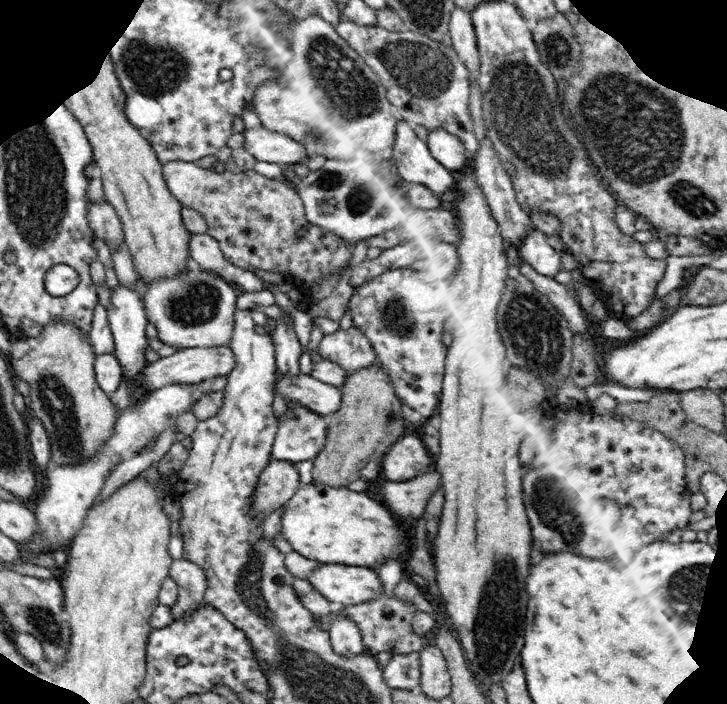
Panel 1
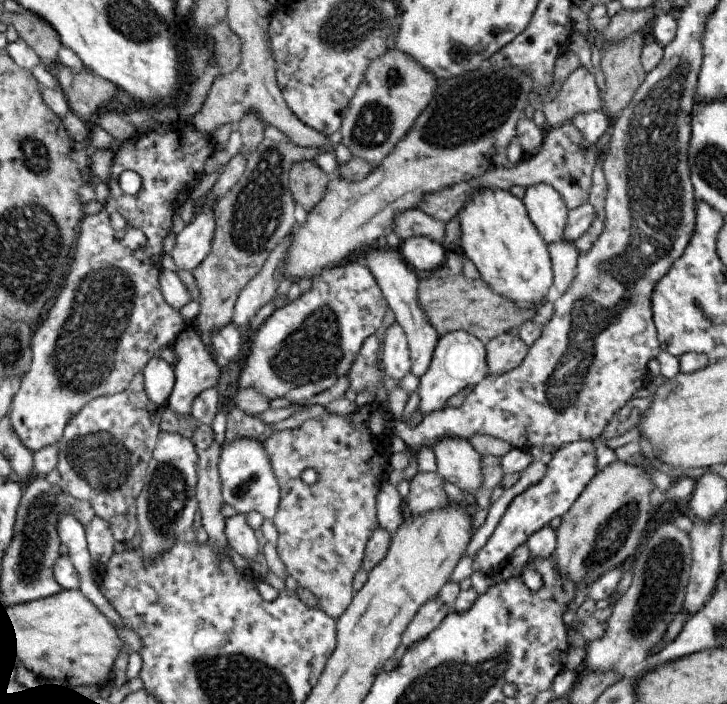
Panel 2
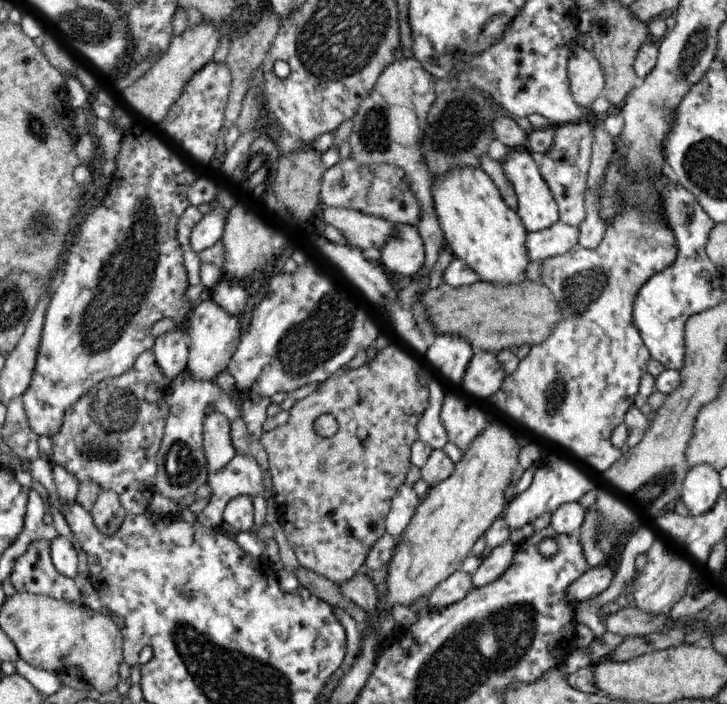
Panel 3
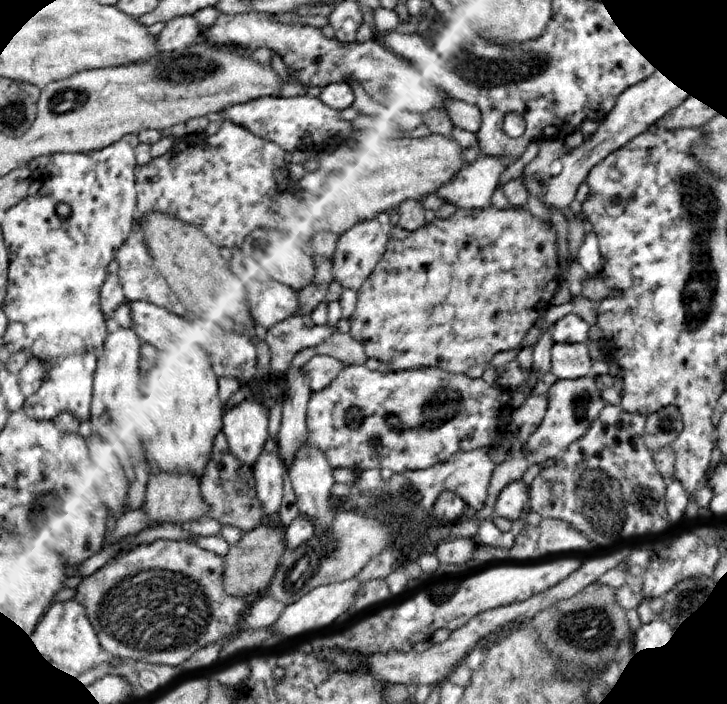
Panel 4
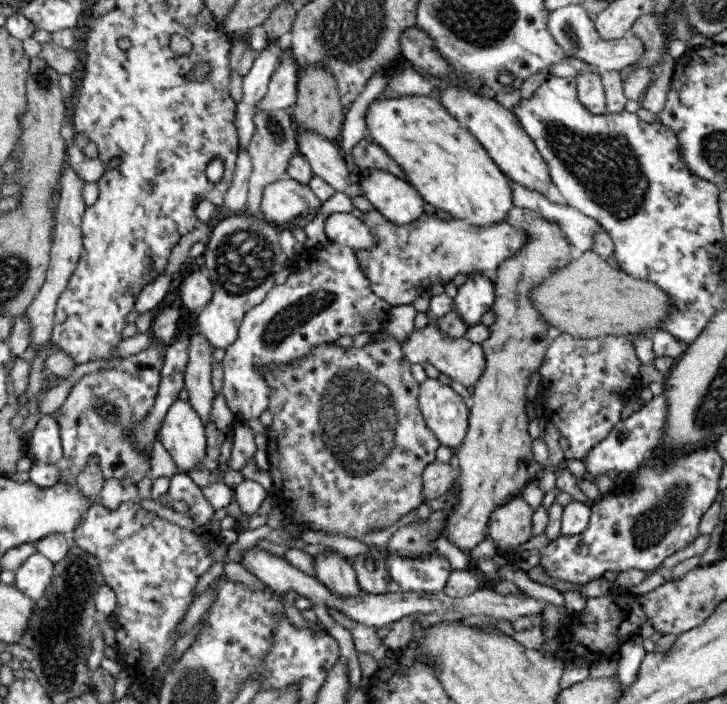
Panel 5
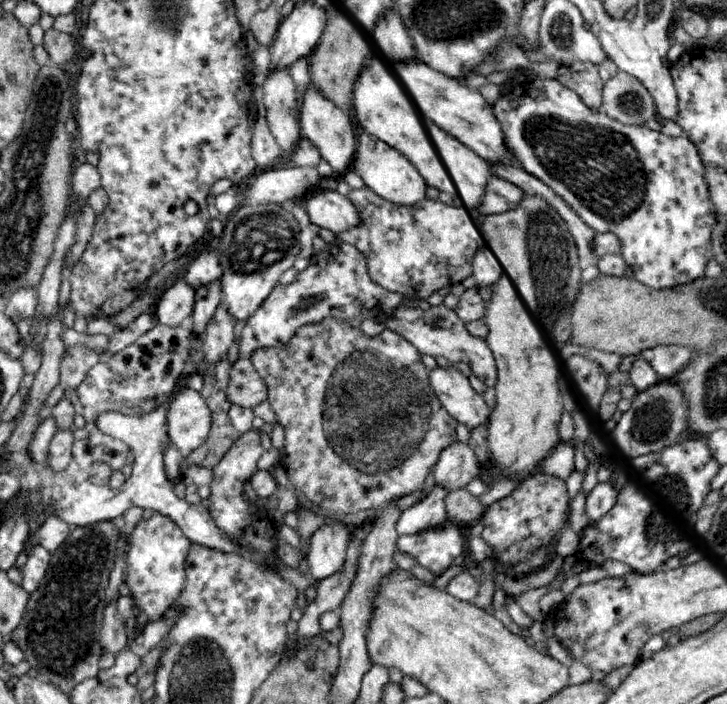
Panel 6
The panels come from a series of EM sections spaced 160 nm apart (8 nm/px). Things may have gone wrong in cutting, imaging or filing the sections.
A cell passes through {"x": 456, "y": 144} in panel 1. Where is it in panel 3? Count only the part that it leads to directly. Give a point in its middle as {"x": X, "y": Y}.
{"x": 171, "y": 350}

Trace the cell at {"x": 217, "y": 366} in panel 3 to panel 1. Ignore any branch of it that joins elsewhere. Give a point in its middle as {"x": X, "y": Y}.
{"x": 412, "y": 157}

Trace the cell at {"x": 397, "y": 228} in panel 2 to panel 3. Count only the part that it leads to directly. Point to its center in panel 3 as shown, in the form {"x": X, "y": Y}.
{"x": 361, "y": 231}

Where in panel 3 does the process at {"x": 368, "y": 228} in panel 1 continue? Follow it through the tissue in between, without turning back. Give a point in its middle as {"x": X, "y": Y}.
{"x": 241, "y": 476}

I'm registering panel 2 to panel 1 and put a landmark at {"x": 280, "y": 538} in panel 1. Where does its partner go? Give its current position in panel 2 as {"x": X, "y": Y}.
{"x": 560, "y": 315}

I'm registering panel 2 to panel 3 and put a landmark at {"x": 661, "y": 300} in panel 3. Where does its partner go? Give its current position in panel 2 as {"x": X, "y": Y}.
{"x": 671, "y": 288}

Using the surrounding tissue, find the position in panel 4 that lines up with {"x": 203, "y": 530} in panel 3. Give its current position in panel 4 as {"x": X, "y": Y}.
{"x": 618, "y": 340}

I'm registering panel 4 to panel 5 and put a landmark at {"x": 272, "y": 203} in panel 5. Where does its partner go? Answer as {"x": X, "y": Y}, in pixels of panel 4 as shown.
{"x": 334, "y": 536}

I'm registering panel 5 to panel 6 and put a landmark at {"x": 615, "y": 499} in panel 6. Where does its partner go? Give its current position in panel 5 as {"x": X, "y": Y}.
{"x": 595, "y": 513}

